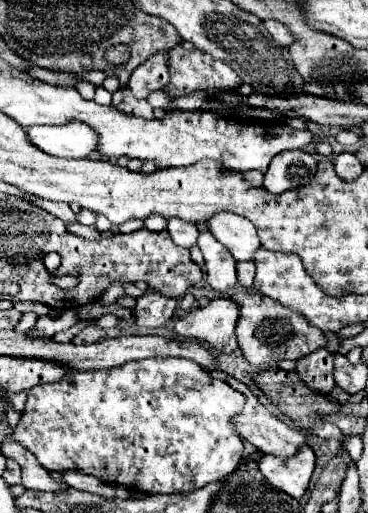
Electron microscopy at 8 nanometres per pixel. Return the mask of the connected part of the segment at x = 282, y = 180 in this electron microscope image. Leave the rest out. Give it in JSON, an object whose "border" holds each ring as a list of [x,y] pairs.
{"border":[[[287,150],[277,154],[269,170],[265,172],[263,188],[271,194],[281,194],[285,190],[293,190],[311,182],[317,172],[317,162],[309,152],[303,150]]]}

